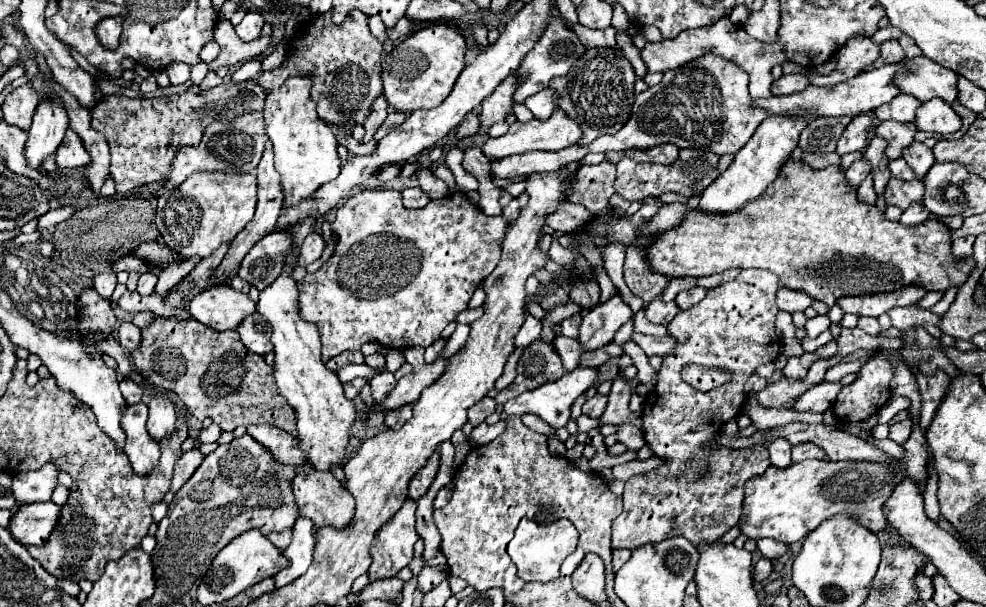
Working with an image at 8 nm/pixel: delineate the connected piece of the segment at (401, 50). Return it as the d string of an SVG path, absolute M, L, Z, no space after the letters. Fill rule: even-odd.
M428 25L406 37L384 57L382 81L388 105L400 113L412 113L416 109L432 109L440 105L464 69L464 53L464 37L458 29L448 25Z

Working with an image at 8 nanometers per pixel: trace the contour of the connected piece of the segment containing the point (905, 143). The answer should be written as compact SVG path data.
M882 121L874 135L884 139L886 145L886 157L898 159L904 155L904 149L908 149L914 143L914 135L918 133L916 123L898 123L898 121Z

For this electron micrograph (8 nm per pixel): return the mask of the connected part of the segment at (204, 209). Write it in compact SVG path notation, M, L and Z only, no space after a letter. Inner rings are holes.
M194 173L175 189L158 197L156 227L164 243L184 257L208 257L252 221L256 213L256 177L238 173Z

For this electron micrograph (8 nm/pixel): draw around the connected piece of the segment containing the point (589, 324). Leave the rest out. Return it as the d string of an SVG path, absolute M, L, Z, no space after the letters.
M616 293L610 301L600 303L584 313L578 341L584 345L586 351L598 349L610 343L614 333L630 319L632 319L630 305L624 303L620 293Z

